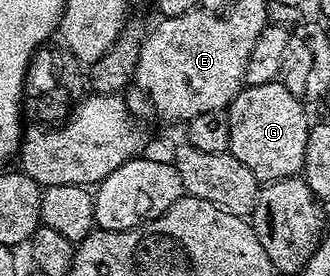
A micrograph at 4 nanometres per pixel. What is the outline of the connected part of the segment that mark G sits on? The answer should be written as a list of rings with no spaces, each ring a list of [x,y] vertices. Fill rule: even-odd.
[[[279,80],[241,89],[226,110],[230,119],[228,152],[238,159],[238,163],[246,163],[246,167],[254,171],[257,181],[261,183],[297,176],[304,167],[310,128],[310,120],[304,114],[304,109],[305,102],[290,95]]]

